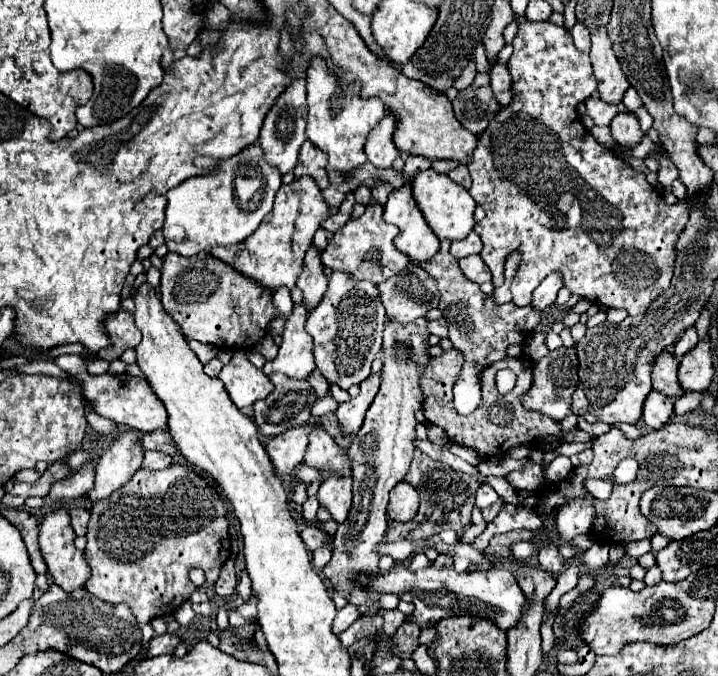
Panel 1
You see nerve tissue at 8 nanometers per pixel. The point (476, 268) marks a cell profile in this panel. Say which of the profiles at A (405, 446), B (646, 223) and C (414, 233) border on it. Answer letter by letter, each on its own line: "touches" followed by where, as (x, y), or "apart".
A: apart
B: touches (487, 267)
C: apart

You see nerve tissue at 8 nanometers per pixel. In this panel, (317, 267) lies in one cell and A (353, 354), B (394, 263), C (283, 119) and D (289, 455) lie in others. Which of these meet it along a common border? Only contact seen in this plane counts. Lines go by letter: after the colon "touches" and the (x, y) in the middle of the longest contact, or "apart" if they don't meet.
A: touches (321, 298)
B: touches (321, 260)
C: apart
D: apart

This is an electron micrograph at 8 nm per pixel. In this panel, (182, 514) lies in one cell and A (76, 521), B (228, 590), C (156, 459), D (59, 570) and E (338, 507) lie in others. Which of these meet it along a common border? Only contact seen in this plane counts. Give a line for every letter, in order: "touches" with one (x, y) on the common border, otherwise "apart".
A: touches (87, 523)
B: touches (220, 570)
C: touches (157, 469)
D: touches (89, 567)
E: apart

